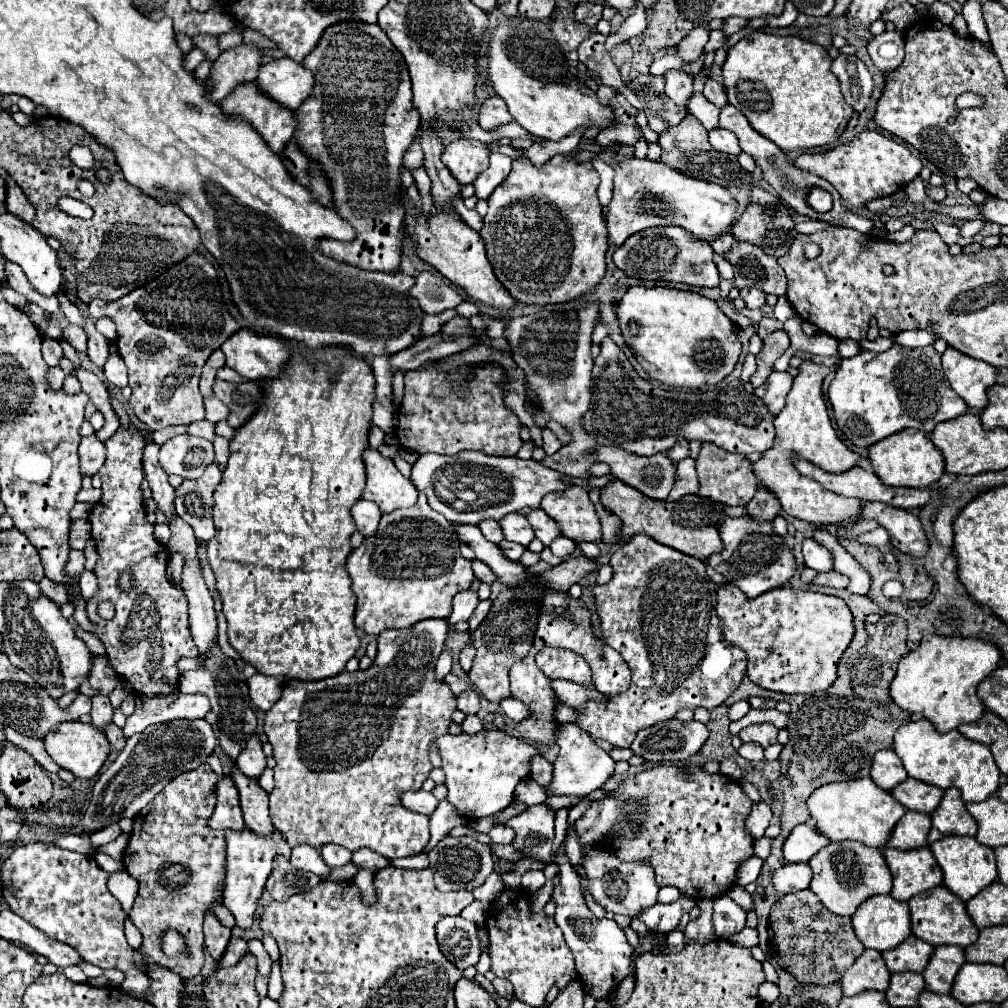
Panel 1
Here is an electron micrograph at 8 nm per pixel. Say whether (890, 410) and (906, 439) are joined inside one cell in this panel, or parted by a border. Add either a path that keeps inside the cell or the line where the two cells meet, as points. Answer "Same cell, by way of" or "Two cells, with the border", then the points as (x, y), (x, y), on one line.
Two cells, with the border (868, 449), (871, 444), (876, 444), (879, 440), (891, 436), (891, 434), (896, 434), (905, 428), (915, 429), (928, 435)

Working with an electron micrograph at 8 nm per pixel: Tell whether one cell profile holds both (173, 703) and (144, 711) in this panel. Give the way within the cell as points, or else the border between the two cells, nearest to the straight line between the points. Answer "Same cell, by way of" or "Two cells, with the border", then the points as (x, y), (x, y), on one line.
Same cell, by way of (162, 718)

